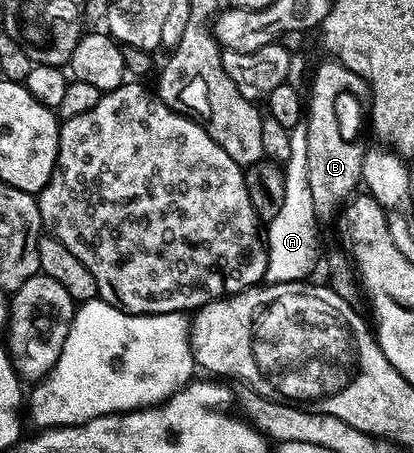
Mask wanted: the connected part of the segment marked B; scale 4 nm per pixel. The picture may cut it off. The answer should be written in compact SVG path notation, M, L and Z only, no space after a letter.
M336 62L321 65L313 76L313 93L307 96L307 161L314 208L322 221L329 220L337 207L344 205L358 191L362 183L362 149L357 149L351 141L345 140L346 133L341 126L337 96L348 88L362 87L363 81L347 66Z

